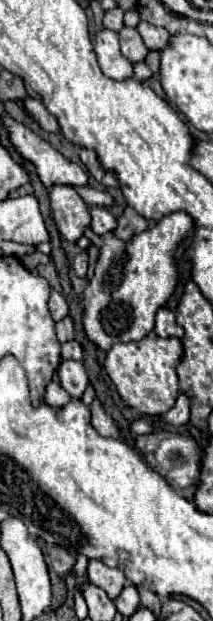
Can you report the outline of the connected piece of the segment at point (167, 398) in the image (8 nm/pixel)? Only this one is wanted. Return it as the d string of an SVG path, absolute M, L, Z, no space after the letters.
M154 332L146 334L138 342L114 344L106 354L104 368L110 380L116 384L122 400L146 416L160 416L168 412L178 398L178 376L176 366L182 358L180 338L160 338Z

